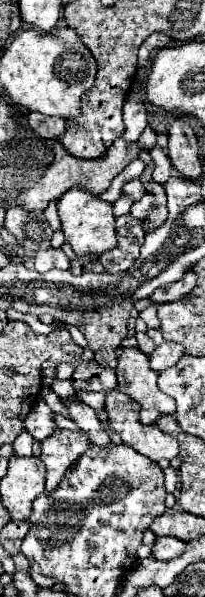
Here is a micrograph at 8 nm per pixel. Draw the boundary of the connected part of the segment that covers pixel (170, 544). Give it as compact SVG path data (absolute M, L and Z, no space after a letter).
M162 537L162 539L156 539L156 543L152 547L152 557L158 561L170 561L170 559L182 555L182 547L186 547L186 543L182 543L180 539Z

